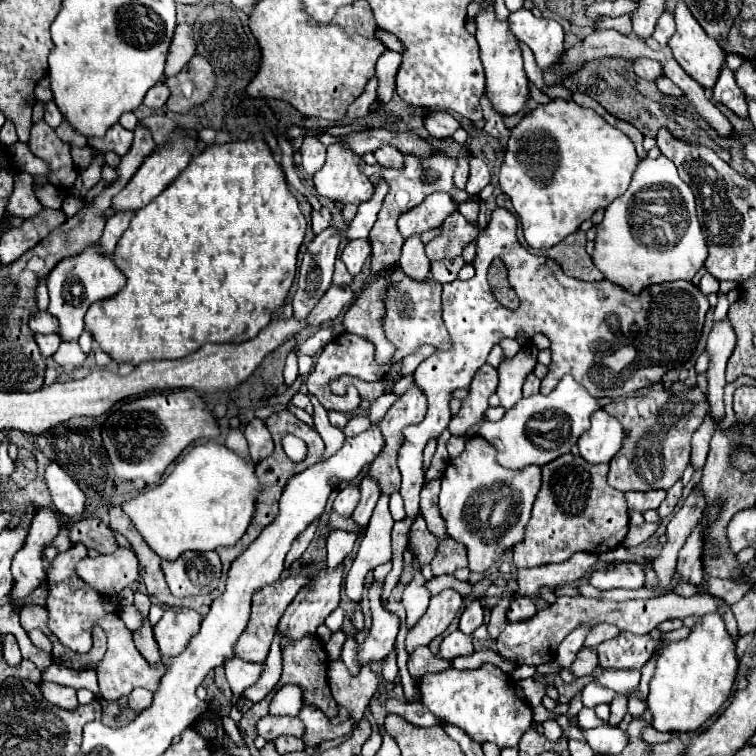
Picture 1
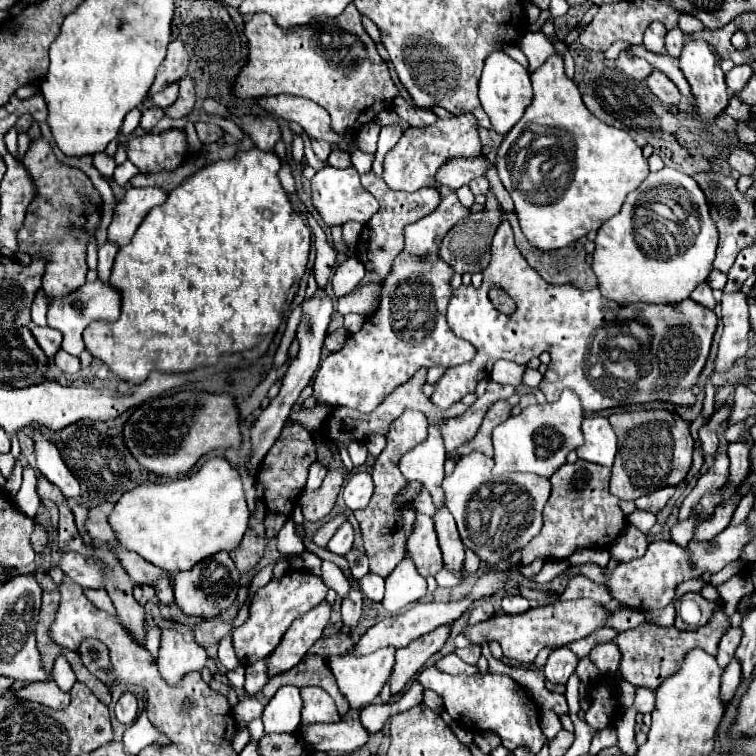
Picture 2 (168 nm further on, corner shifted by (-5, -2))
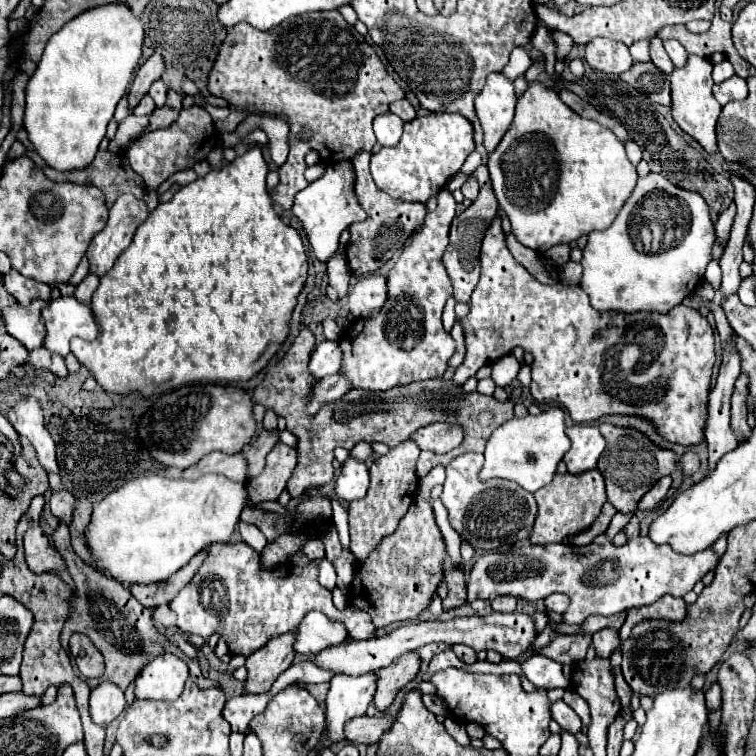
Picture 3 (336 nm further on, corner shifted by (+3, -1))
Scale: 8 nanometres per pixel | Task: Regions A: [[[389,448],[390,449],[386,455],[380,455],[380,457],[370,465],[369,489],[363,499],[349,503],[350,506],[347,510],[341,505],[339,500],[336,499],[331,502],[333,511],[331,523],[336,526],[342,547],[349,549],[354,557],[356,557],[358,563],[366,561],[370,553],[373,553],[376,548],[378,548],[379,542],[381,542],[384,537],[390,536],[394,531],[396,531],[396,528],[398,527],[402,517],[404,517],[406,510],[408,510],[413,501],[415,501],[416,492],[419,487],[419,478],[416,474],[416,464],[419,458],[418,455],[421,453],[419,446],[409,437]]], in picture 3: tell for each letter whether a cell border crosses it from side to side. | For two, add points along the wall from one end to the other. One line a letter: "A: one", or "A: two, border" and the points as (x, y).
A: two, border (347, 510), (348, 529), (349, 548)

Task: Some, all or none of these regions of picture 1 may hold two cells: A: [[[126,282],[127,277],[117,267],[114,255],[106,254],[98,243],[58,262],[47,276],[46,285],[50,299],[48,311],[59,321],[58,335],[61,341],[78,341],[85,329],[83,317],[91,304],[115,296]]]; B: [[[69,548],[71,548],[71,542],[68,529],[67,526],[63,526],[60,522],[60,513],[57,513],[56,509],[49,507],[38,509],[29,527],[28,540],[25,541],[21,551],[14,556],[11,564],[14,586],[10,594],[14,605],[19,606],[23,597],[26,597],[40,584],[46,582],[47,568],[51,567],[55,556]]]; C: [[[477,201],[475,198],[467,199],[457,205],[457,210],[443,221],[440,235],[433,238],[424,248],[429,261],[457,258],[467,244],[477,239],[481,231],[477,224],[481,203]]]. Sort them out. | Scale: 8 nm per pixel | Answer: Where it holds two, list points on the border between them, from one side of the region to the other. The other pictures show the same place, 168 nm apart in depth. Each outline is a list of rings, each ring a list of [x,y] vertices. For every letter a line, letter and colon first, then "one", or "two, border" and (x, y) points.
A: one
B: two, border (63, 526), (44, 550), (43, 560), (46, 568)
C: two, border (457, 211), (467, 219), (476, 224)

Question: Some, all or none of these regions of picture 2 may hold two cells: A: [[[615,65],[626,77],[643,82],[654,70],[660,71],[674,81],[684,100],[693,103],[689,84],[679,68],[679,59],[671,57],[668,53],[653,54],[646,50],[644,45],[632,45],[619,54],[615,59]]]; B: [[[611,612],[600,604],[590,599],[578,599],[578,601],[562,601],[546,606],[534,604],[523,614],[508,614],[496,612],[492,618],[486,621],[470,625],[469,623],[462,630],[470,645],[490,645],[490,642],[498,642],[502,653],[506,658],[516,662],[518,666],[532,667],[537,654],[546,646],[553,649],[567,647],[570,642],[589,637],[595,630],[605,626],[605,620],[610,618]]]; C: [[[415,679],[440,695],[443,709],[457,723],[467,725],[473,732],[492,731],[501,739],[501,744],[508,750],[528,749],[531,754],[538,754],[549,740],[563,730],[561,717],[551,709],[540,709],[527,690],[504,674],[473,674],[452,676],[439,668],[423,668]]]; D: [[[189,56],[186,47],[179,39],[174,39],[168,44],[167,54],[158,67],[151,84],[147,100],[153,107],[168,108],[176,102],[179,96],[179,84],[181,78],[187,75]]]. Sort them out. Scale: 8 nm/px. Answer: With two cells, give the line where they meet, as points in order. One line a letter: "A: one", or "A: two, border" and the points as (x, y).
A: two, border (626, 51), (645, 59), (654, 69)
B: one
C: two, border (541, 709), (539, 727), (549, 739)
D: two, border (176, 83), (169, 83), (150, 100)

